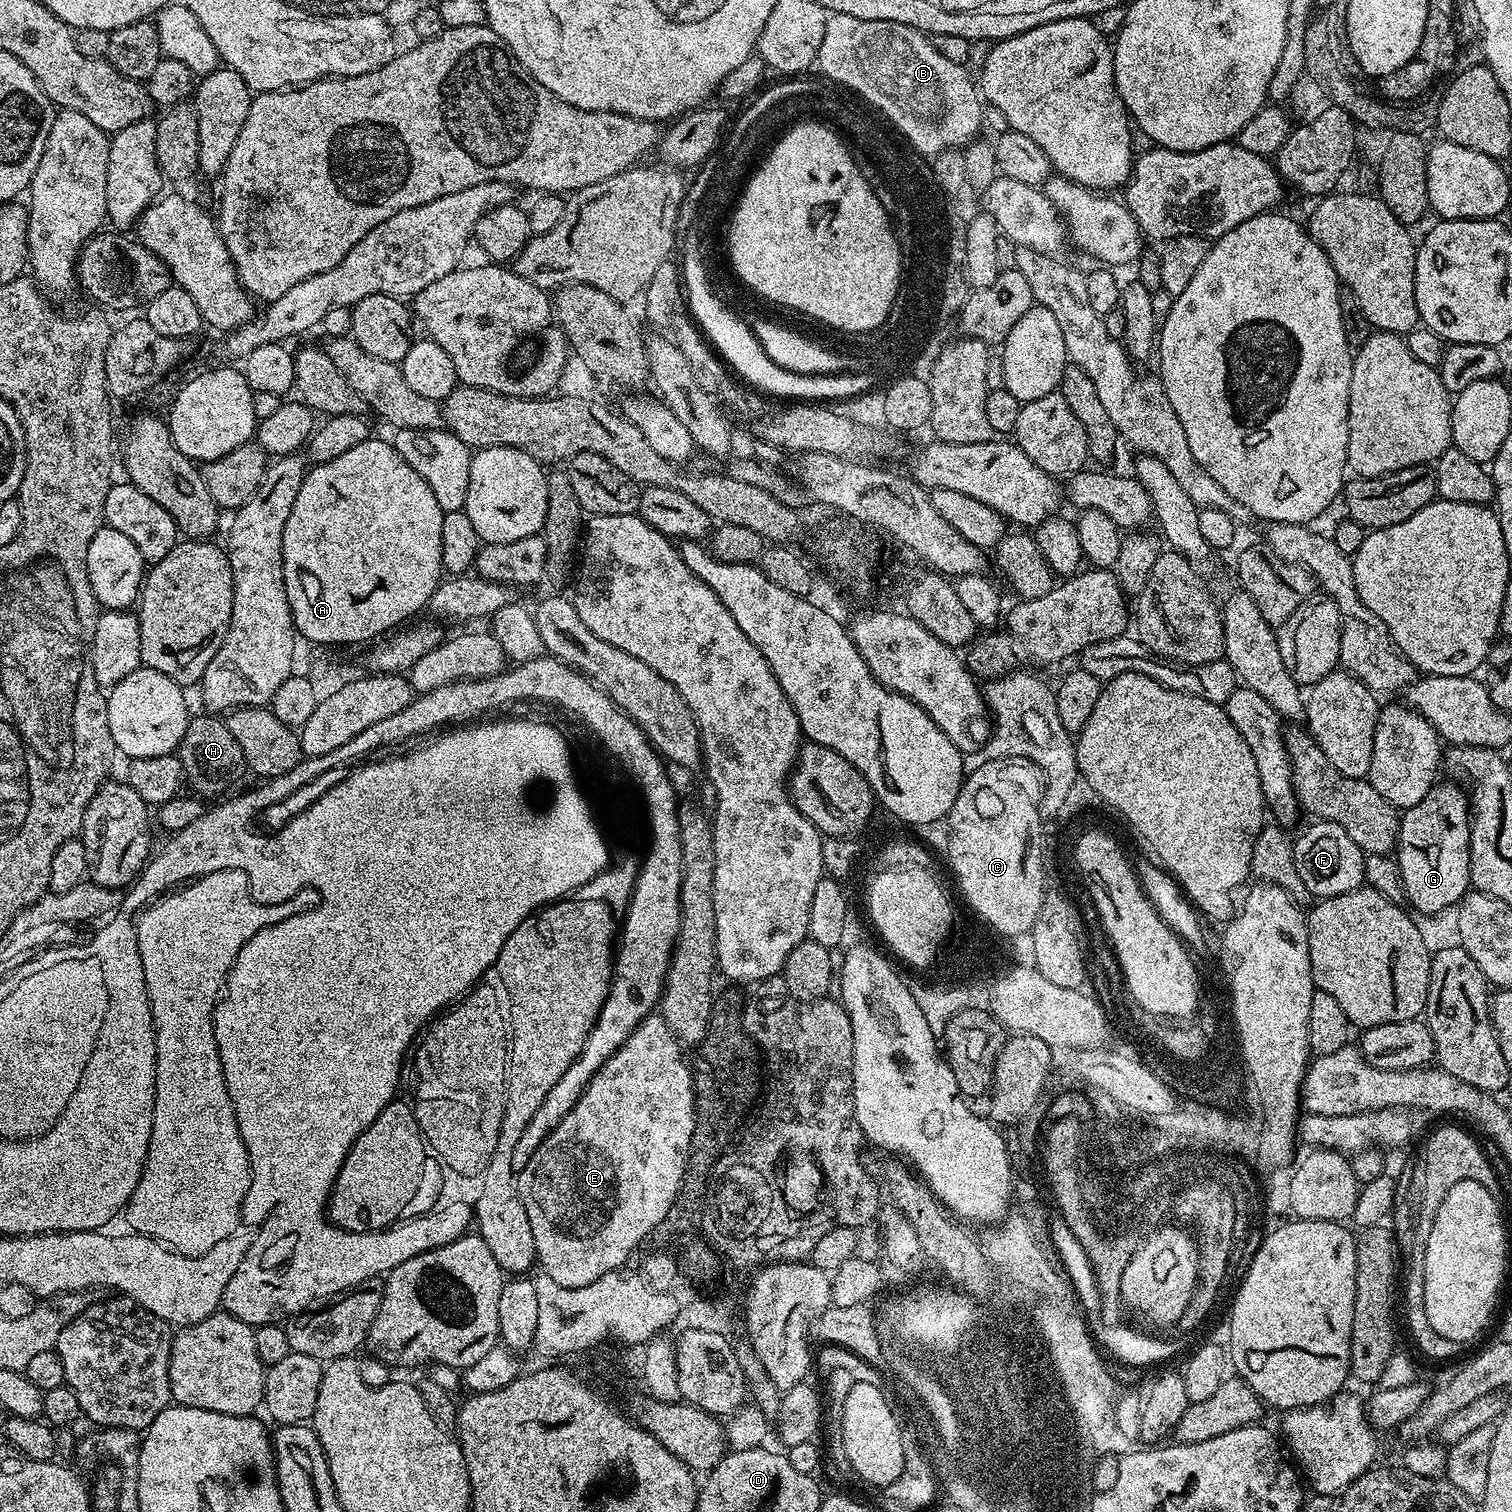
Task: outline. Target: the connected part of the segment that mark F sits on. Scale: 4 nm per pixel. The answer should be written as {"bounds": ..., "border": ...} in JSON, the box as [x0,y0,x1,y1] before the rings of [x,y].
{"bounds":[1292,820,1366,898],"border":[[[1329,820],[1312,822],[1300,837],[1298,835],[1295,837],[1292,849],[1298,878],[1302,878],[1309,897],[1323,898],[1346,894],[1364,884],[1366,854],[1354,842],[1354,838],[1350,838],[1350,834],[1346,834],[1346,830],[1342,830],[1342,826],[1334,822]]]}

